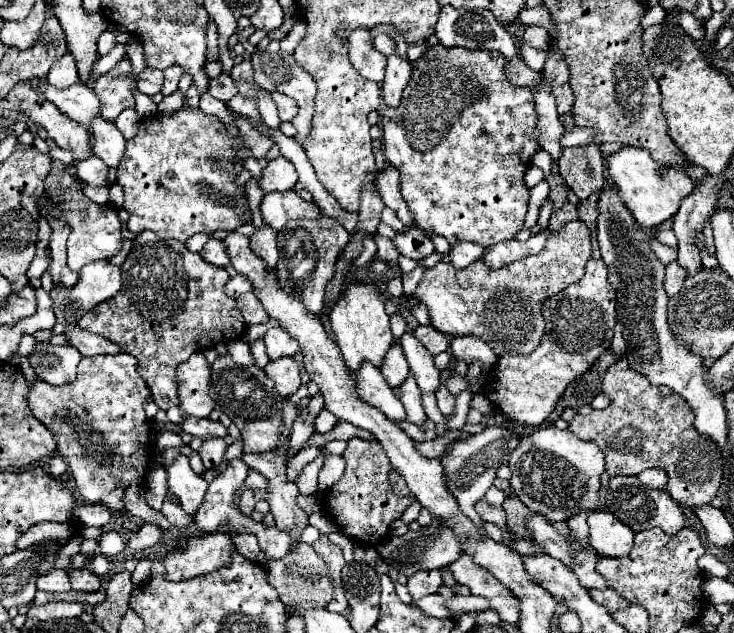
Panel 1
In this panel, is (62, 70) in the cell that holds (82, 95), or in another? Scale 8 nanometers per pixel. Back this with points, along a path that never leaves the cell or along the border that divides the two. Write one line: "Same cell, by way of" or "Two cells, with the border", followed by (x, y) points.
Two cells, with the border (46, 79), (51, 85), (54, 85), (57, 89), (60, 90), (66, 89), (67, 87), (70, 87), (71, 85), (74, 85), (75, 83), (79, 82)

